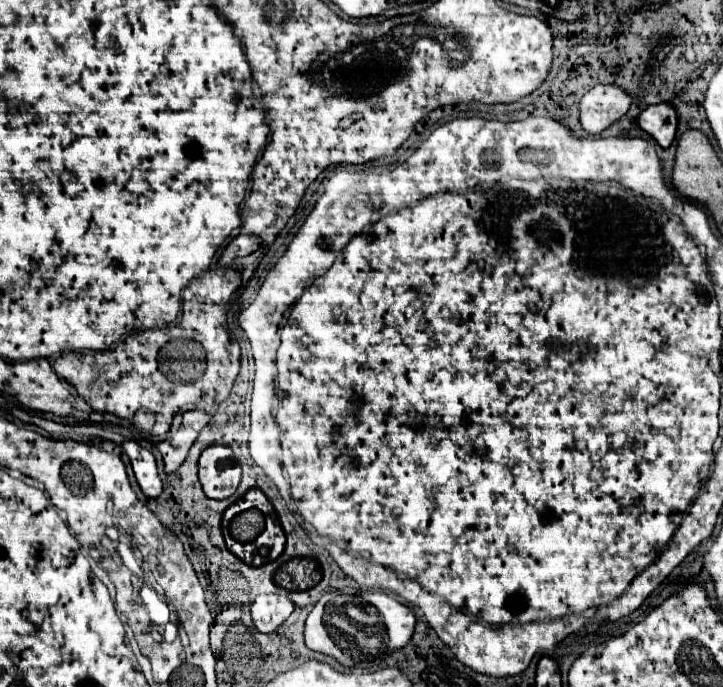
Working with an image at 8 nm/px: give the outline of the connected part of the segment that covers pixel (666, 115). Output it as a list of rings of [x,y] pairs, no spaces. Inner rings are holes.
[[[668,102],[648,106],[638,116],[638,126],[646,130],[662,148],[668,148],[672,144],[674,134],[676,134],[676,124],[678,124],[676,108]]]

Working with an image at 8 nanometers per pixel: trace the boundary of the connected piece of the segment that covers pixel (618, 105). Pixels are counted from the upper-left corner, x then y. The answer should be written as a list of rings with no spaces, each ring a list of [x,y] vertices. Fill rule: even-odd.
[[[594,86],[580,102],[580,122],[588,134],[600,134],[610,124],[620,120],[628,112],[630,104],[630,94],[620,86]]]

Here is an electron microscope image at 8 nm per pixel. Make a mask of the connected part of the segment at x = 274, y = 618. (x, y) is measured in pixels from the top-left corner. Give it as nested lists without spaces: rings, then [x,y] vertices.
[[[262,594],[254,598],[250,610],[252,610],[252,620],[256,628],[268,634],[268,632],[274,632],[292,614],[294,602],[288,596]]]

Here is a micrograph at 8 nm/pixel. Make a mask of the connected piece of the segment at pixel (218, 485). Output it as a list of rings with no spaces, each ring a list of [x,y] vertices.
[[[198,466],[200,484],[208,498],[224,500],[232,496],[240,484],[240,466]]]

